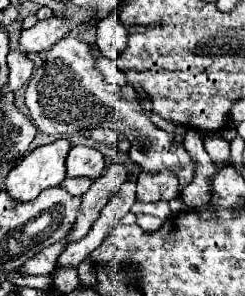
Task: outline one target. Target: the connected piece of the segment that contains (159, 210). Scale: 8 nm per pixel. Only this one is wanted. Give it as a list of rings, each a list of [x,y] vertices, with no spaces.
[[[155,202],[155,204],[135,204],[133,206],[133,214],[153,214],[153,216],[159,216],[159,218],[167,218],[171,214],[169,210],[169,204],[167,202]]]

